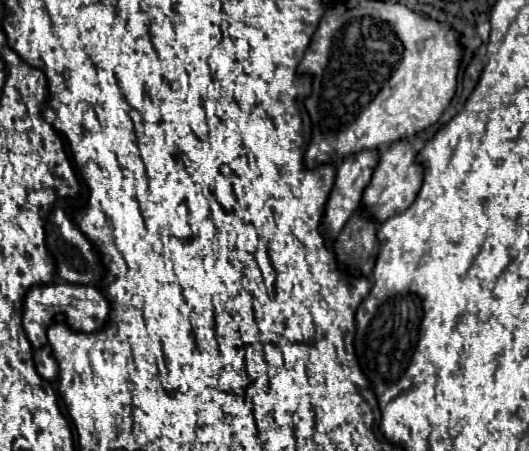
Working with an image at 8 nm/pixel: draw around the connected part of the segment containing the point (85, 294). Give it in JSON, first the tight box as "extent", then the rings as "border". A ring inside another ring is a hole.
{"extent":[23,282,109,348],"border":[[[51,282],[47,286],[33,286],[31,290],[27,290],[27,298],[23,298],[23,330],[31,342],[33,348],[39,348],[45,344],[45,330],[51,326],[53,318],[57,314],[65,314],[67,324],[73,330],[81,330],[81,332],[95,332],[101,326],[107,324],[109,320],[109,302],[105,300],[103,292],[93,288],[93,286],[75,286],[69,282]]]}

